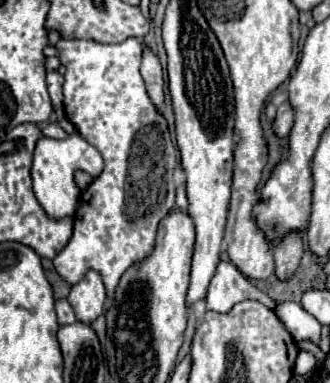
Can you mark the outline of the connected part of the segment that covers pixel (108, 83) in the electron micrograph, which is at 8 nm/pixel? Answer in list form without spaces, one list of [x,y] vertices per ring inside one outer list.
[[[128,38],[120,44],[96,44],[94,40],[58,40],[56,44],[60,64],[66,66],[64,74],[64,110],[66,118],[74,124],[78,134],[90,142],[104,158],[104,170],[100,176],[82,192],[76,214],[74,234],[60,254],[52,260],[56,272],[68,282],[76,284],[82,280],[88,268],[96,270],[106,286],[106,294],[112,300],[114,288],[120,276],[136,262],[144,260],[152,252],[156,240],[158,222],[174,208],[174,168],[176,150],[170,138],[166,118],[156,110],[150,96],[146,94],[144,80],[140,76],[140,52],[142,42]]]

